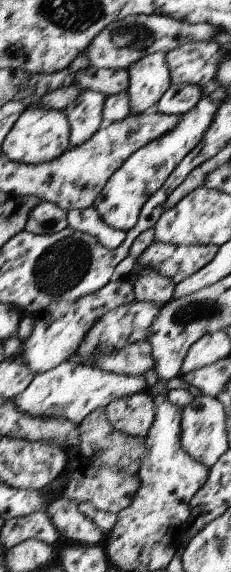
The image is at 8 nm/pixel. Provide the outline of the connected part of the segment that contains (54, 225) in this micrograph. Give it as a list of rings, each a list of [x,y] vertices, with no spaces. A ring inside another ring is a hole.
[[[41,201],[28,218],[25,229],[33,234],[52,234],[68,226],[67,211],[52,202]]]

